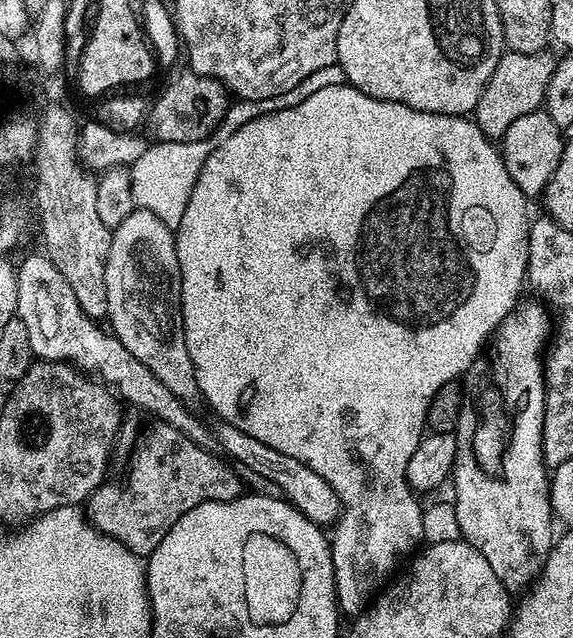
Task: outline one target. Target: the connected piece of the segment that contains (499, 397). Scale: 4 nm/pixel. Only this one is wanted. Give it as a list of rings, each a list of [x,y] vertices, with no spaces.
[[[518,301],[512,312],[502,320],[499,328],[493,334],[491,345],[487,350],[487,355],[489,354],[489,358],[493,363],[489,366],[485,356],[479,356],[463,375],[465,399],[463,400],[463,408],[459,412],[459,424],[455,431],[457,435],[457,455],[453,461],[453,472],[451,475],[451,487],[453,486],[451,503],[457,513],[461,538],[466,542],[470,542],[483,556],[483,560],[487,560],[487,564],[491,564],[491,569],[495,572],[495,576],[499,576],[501,583],[510,592],[516,592],[516,590],[521,590],[520,592],[528,591],[529,587],[536,582],[542,570],[545,569],[545,561],[555,541],[555,533],[553,534],[555,515],[553,513],[553,505],[549,499],[551,474],[543,460],[543,416],[545,415],[545,363],[543,355],[546,353],[547,343],[551,338],[551,314],[540,301],[525,301]]]

